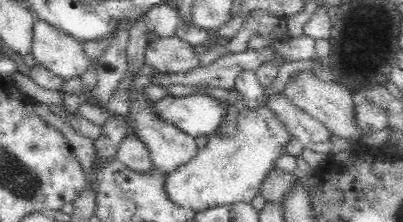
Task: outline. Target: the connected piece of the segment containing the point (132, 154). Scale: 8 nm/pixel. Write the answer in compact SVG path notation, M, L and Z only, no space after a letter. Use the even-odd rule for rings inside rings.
M129 132L123 137L117 147L116 159L131 170L141 173L146 173L153 168L150 152L136 133Z

